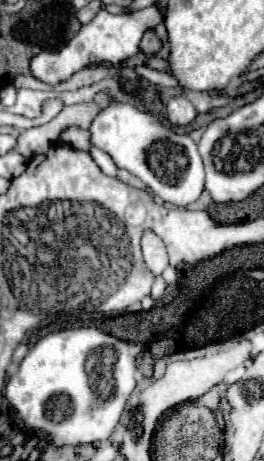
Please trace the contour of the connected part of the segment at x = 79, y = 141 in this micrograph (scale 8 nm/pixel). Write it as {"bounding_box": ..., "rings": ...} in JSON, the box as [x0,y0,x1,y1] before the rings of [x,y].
{"bounding_box":[58,129,94,151],"rings":[[[64,129],[58,139],[62,145],[68,145],[72,149],[80,151],[90,151],[94,145],[90,145],[90,133],[86,129]]]}

